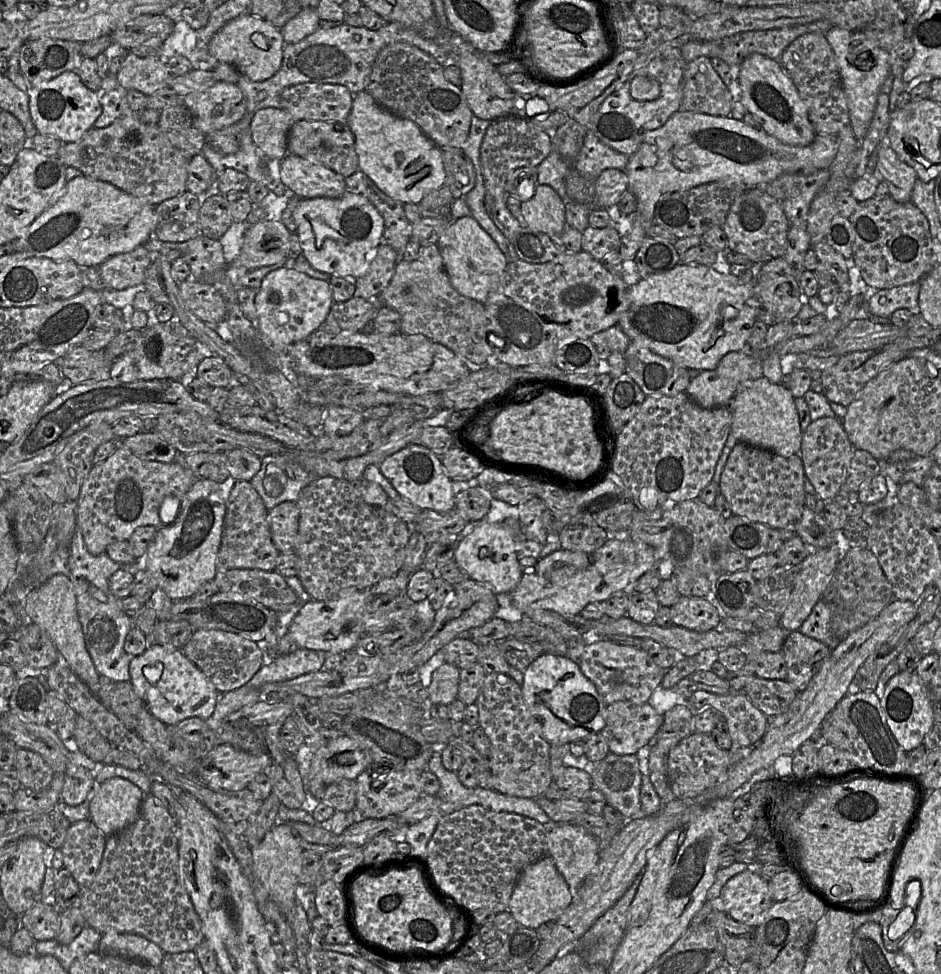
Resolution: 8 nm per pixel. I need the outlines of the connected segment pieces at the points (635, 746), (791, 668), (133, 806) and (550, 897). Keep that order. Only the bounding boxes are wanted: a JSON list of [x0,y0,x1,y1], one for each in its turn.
[[601,701,664,755],[782,631,830,693],[89,777,145,836],[507,855,572,930]]

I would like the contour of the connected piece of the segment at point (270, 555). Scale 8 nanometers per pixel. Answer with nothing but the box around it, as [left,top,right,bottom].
[217,481,280,571]

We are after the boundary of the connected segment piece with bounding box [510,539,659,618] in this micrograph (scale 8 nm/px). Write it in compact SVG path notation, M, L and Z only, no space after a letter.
M608 540L592 553L562 549L539 558L533 569L523 573L510 596L513 605L522 613L543 609L563 618L573 618L589 603L628 592L643 574L656 569L658 564L653 548L640 540Z

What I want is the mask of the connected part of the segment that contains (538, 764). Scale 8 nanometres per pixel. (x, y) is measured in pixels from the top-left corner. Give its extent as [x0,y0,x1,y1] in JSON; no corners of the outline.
[476,674,552,799]

